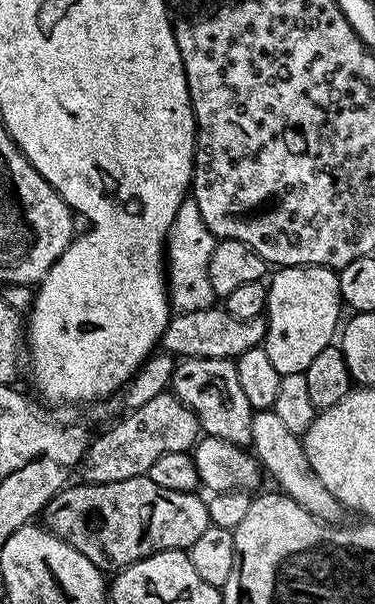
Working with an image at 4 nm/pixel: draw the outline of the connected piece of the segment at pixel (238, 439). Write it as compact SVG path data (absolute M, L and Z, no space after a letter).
M183 359L176 362L171 378L170 390L176 398L188 407L199 419L199 426L206 434L228 439L238 447L247 447L251 441L251 416L253 414L245 392L241 390L241 381L237 381L237 369L229 359Z

